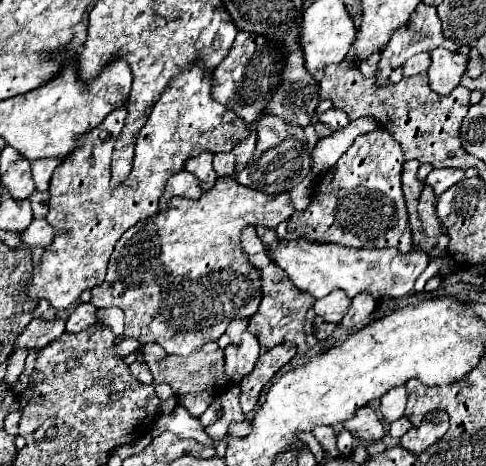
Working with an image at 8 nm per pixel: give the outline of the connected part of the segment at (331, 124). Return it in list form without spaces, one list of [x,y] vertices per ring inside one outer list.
[[[330,108],[328,114],[320,114],[320,116],[316,116],[316,120],[322,120],[330,130],[340,130],[340,128],[344,128],[348,124],[346,114],[342,110],[338,110],[338,108]]]

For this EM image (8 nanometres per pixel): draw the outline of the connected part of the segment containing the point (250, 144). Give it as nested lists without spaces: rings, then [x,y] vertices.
[[[252,130],[250,134],[248,134],[248,138],[244,140],[244,144],[240,142],[238,146],[234,146],[234,154],[236,154],[236,158],[238,158],[238,172],[248,164],[248,160],[252,158],[252,154],[254,154],[254,148],[256,148],[256,130]]]

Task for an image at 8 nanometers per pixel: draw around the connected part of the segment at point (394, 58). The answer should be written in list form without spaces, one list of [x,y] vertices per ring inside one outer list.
[[[420,4],[406,24],[402,24],[382,50],[382,58],[378,62],[380,78],[388,78],[392,70],[400,68],[408,58],[418,52],[428,52],[436,48],[448,48],[458,52],[460,46],[442,34],[440,18],[436,14],[436,6]]]

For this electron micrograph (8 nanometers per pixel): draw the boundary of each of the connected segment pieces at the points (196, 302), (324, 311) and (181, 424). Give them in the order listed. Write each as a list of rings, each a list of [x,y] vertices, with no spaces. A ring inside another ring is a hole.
[[[218,178],[216,180],[216,186],[208,192],[202,194],[200,200],[188,200],[188,198],[172,198],[170,204],[168,204],[168,210],[166,212],[160,212],[152,218],[146,218],[142,222],[138,222],[136,226],[132,226],[130,230],[126,230],[122,234],[122,238],[118,240],[112,256],[110,256],[110,264],[108,264],[108,274],[106,274],[106,282],[104,286],[96,286],[92,290],[92,304],[96,308],[110,308],[110,306],[116,306],[120,308],[124,314],[126,314],[126,330],[124,330],[124,336],[126,338],[136,338],[138,342],[142,344],[148,344],[148,342],[158,342],[168,354],[180,354],[180,356],[188,356],[192,354],[194,350],[202,348],[206,342],[216,342],[228,328],[228,324],[234,320],[234,318],[250,318],[256,310],[258,310],[258,304],[260,304],[260,274],[258,270],[254,270],[250,266],[250,262],[246,262],[246,256],[242,252],[242,246],[240,246],[240,232],[244,226],[272,226],[276,228],[280,222],[288,220],[290,216],[294,214],[294,206],[292,206],[292,200],[288,194],[280,194],[280,196],[268,196],[268,194],[262,194],[258,190],[250,190],[242,184],[238,184],[234,178]],[[212,294],[218,294],[216,300],[210,300]]]
[[[334,290],[334,292],[330,292],[326,298],[316,300],[314,312],[316,312],[318,316],[322,316],[326,322],[340,324],[340,320],[342,320],[344,314],[348,312],[350,304],[352,304],[352,300],[346,296],[344,290]]]
[[[176,406],[168,416],[158,416],[152,426],[152,436],[160,436],[162,430],[174,432],[178,438],[194,438],[200,444],[214,444],[214,440],[204,432],[204,426],[196,416],[192,416],[184,406]]]

